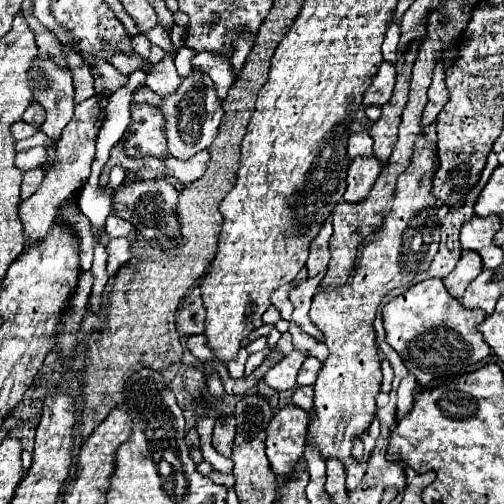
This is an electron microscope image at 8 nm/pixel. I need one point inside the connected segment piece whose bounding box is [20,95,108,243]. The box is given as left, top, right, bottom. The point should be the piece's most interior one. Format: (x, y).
(74, 154)

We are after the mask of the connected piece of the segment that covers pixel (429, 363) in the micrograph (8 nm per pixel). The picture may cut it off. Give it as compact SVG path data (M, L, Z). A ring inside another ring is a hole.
M426 279L412 285L406 293L392 299L382 309L386 341L398 351L410 373L416 375L420 385L448 381L474 369L476 363L488 357L490 347L484 341L478 325L486 319L480 309L468 311L454 299L442 279Z

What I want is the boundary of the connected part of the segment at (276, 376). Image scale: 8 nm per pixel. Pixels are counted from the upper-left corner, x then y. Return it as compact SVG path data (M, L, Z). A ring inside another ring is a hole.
M294 349L290 355L286 355L278 365L268 369L266 373L266 383L276 389L276 391L288 391L296 387L296 375L300 371L302 361L308 357L308 353Z

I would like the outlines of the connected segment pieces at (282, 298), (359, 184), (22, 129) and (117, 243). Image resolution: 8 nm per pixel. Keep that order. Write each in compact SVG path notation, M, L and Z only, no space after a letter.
M296 281L286 283L286 285L282 285L282 289L276 289L276 291L272 293L272 303L280 309L280 315L282 315L282 319L286 319L286 321L290 321L290 299L288 299L288 293L290 293L290 289L294 289L294 287L296 287Z
M356 157L348 169L348 189L344 193L344 201L362 203L368 197L378 173L380 173L378 159Z
M18 121L18 123L14 123L12 125L12 135L16 137L16 139L26 139L26 137L30 137L30 135L34 135L36 133L36 125L34 123L24 123L24 121Z
M116 237L116 239L110 239L108 247L106 247L106 255L108 255L108 277L112 279L114 273L118 271L118 265L126 263L132 253L130 253L130 239L128 237Z

